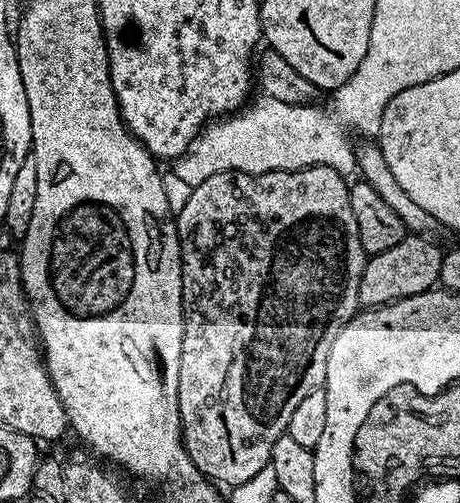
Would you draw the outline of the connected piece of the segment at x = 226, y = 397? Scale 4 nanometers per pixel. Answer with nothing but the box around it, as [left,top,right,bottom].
[174,166,369,486]

